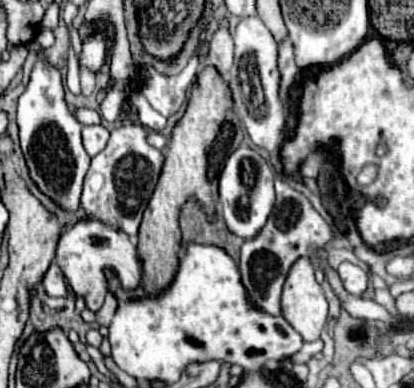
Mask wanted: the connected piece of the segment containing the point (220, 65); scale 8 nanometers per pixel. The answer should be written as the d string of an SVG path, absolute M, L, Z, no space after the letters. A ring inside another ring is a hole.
M224 18L220 22L220 28L216 30L214 38L210 40L210 52L206 56L206 64L214 66L222 76L226 76L230 66L234 64L234 42L232 42L232 34L228 30L228 18Z

